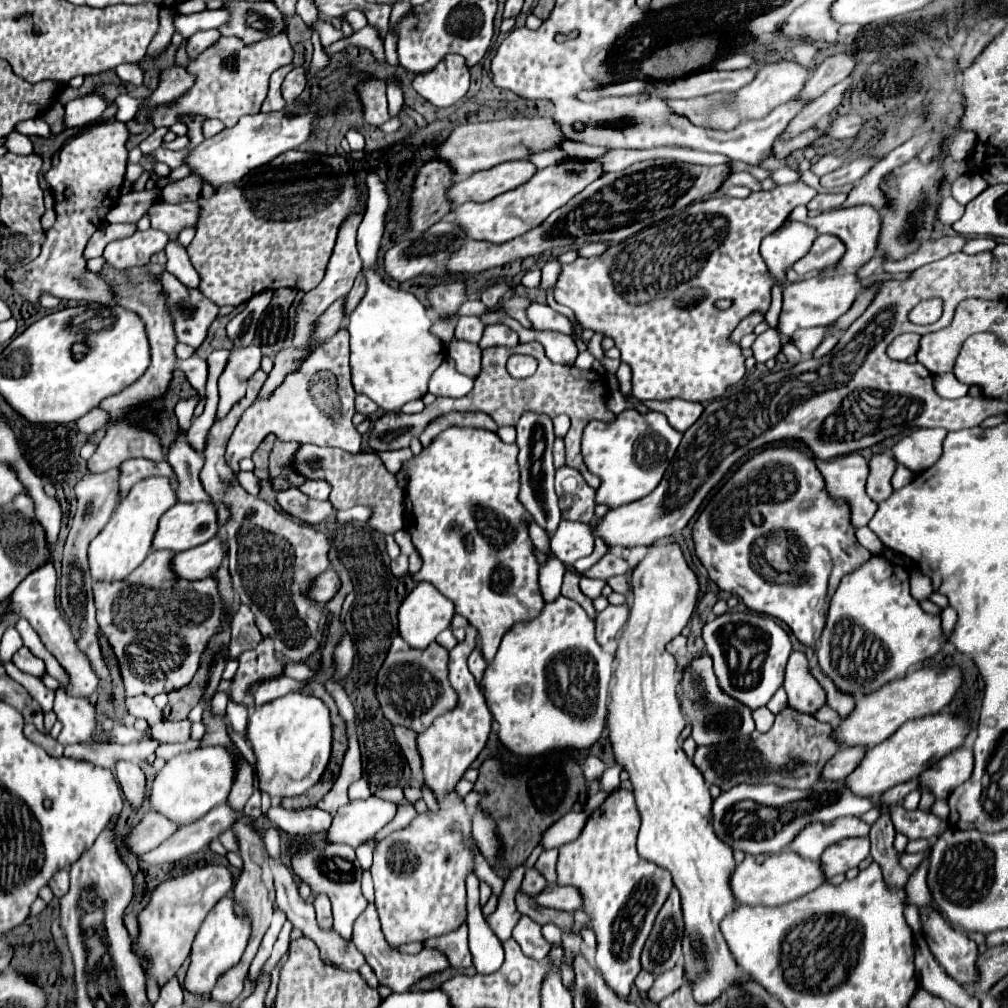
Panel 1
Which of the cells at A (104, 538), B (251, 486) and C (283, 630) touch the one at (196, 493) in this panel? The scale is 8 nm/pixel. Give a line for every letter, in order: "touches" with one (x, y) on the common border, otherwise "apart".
A: touches (175, 489)
B: apart
C: touches (201, 481)

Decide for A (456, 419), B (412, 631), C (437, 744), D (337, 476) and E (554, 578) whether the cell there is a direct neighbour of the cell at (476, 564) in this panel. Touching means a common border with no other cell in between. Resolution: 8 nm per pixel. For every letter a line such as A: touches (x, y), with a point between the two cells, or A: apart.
A: touches (462, 427)
B: touches (441, 592)
C: touches (477, 633)
D: touches (403, 509)
E: touches (538, 585)

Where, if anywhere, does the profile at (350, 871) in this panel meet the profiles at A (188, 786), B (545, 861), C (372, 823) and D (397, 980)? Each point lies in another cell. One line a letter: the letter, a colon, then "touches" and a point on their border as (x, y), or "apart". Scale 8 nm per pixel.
A: apart
B: apart
C: touches (339, 843)
D: touches (355, 921)

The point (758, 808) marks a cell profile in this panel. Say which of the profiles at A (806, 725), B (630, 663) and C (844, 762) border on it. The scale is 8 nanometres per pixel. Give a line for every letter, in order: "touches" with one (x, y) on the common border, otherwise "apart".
A: touches (770, 783)
B: touches (715, 831)
C: touches (832, 779)

